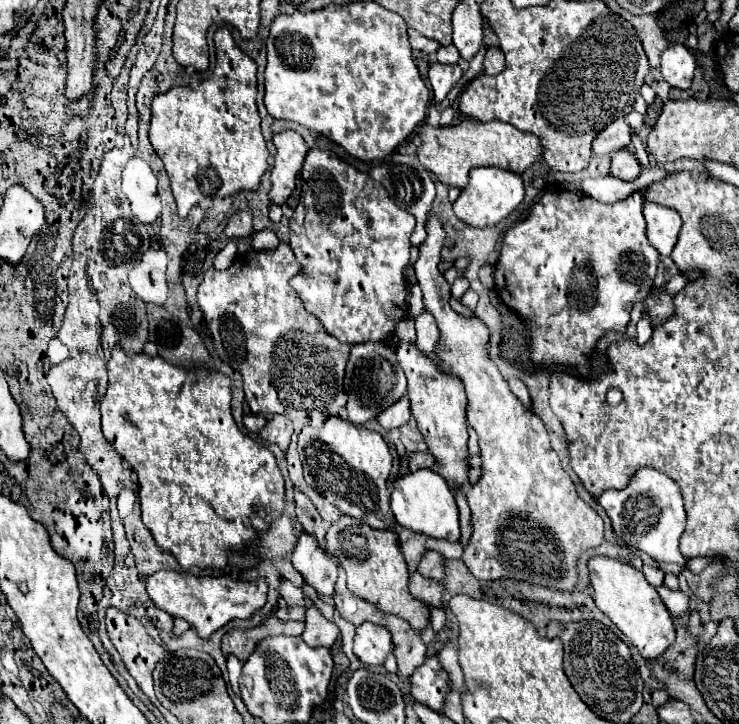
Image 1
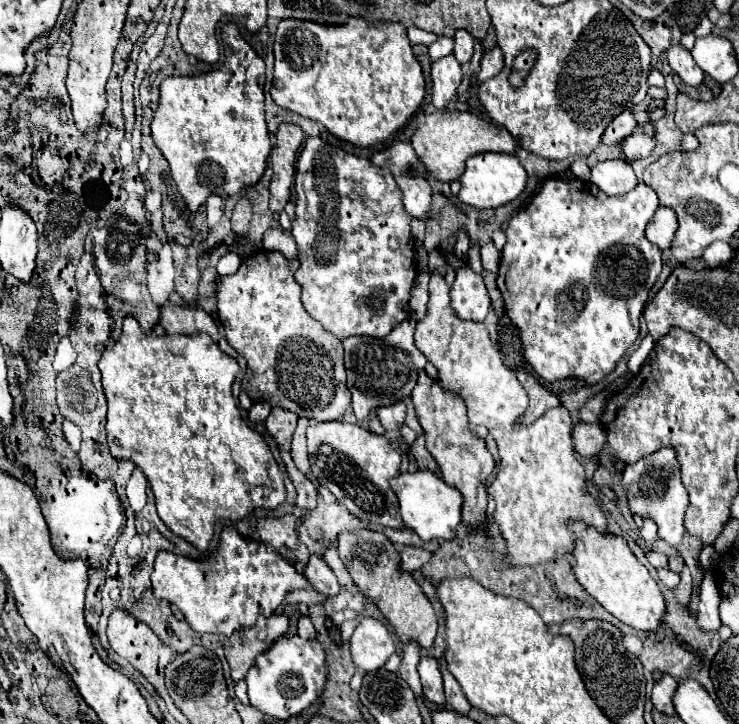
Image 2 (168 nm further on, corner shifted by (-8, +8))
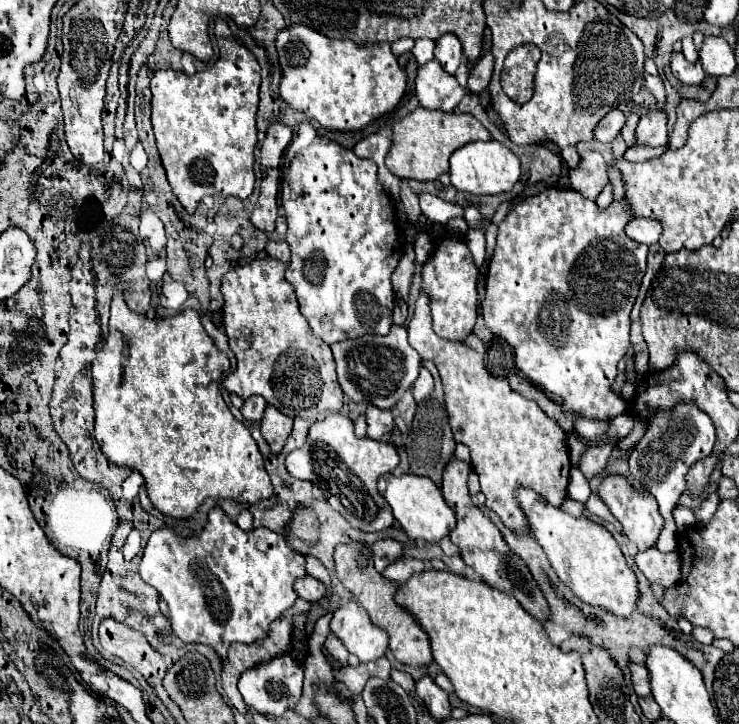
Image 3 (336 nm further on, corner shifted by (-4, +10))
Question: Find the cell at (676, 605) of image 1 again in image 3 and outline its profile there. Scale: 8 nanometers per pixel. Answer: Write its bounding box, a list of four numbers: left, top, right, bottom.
[634,548,680,586]

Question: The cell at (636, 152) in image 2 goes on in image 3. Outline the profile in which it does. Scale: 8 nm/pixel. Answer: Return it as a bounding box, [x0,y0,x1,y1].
[636,108,668,146]

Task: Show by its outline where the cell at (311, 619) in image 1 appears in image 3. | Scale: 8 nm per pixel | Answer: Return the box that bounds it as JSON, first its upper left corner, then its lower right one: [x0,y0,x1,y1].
[140,506,306,660]

